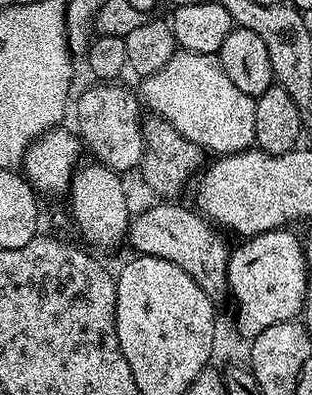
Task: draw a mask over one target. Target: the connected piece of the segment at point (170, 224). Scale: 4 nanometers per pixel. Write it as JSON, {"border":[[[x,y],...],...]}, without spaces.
{"border":[[[181,202],[153,203],[157,204],[143,209],[138,216],[136,213],[129,221],[127,244],[134,248],[132,251],[142,256],[175,262],[175,266],[189,274],[210,300],[220,302],[221,299],[226,299],[229,291],[227,266],[231,248],[230,245],[225,245],[225,240],[221,237],[224,235],[200,211],[192,207],[184,208]]]}

